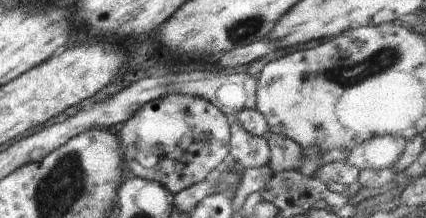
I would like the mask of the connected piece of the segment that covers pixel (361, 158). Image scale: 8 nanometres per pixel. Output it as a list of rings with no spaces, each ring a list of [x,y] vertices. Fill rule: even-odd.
[[[380,135],[356,145],[345,161],[359,171],[392,168],[404,150],[405,140],[392,135]]]

